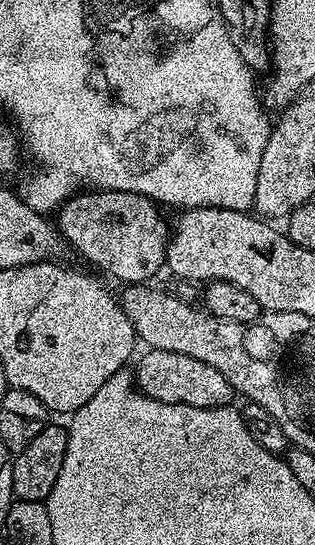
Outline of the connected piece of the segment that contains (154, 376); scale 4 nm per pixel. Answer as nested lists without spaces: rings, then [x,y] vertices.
[[[148,349],[146,353],[140,360],[139,367],[134,367],[133,370],[133,381],[146,398],[169,404],[185,404],[193,408],[232,405],[236,397],[235,389],[221,372],[217,372],[217,368],[213,368],[213,364],[205,364],[205,360],[181,352]]]

